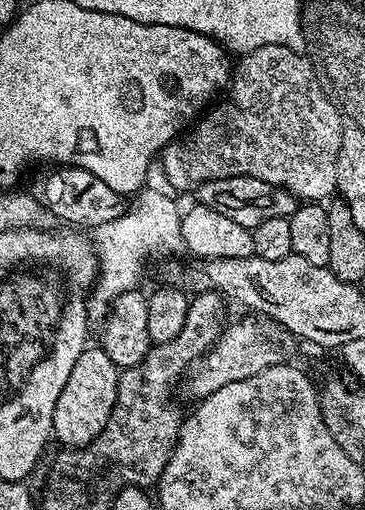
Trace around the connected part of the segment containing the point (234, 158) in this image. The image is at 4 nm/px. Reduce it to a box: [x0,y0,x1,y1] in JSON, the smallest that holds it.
[161,45,343,201]

